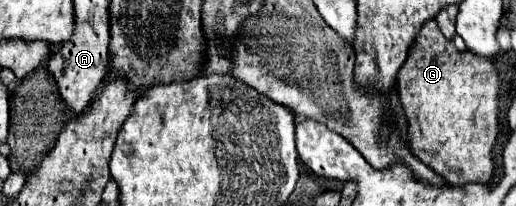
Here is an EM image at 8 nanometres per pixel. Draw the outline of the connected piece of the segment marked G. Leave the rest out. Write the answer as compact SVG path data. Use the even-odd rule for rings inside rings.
M429 20L421 28L421 38L415 42L429 42L429 50L415 48L397 74L399 100L407 116L407 144L411 154L439 174L447 184L463 182L489 182L493 176L491 150L499 131L499 72L487 58L479 58L471 52L459 52L451 40L447 40L435 20Z

